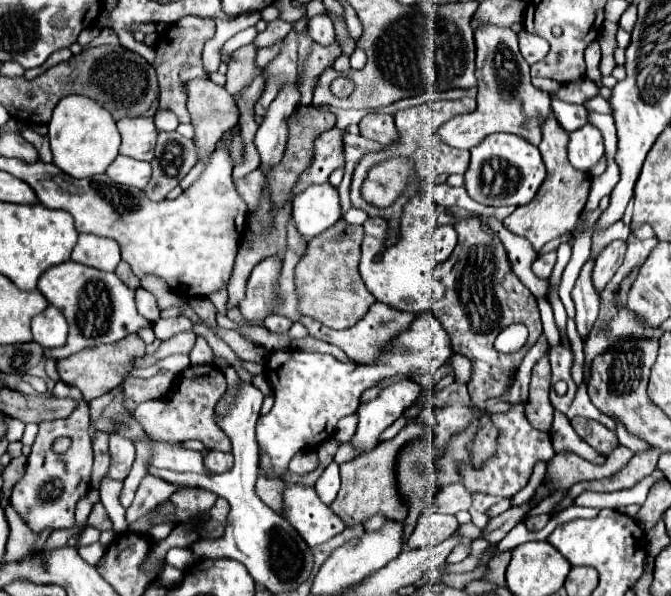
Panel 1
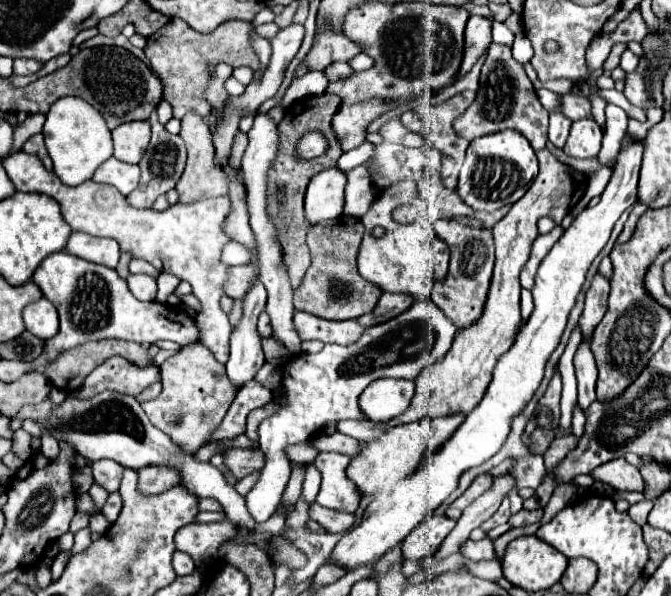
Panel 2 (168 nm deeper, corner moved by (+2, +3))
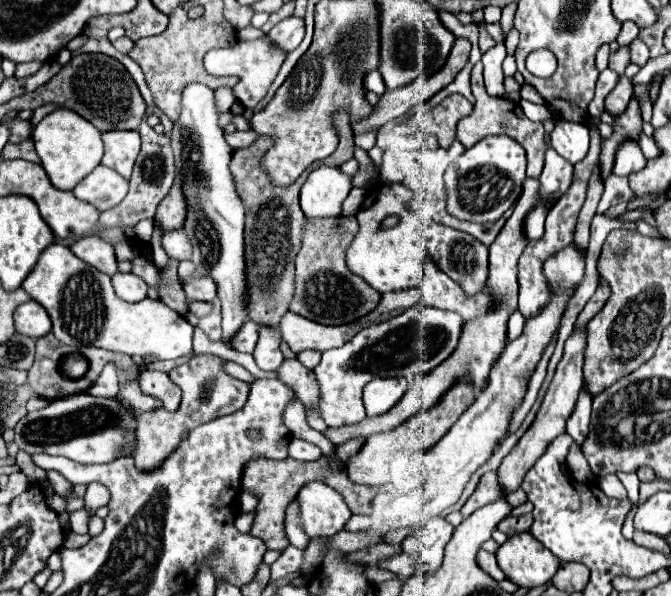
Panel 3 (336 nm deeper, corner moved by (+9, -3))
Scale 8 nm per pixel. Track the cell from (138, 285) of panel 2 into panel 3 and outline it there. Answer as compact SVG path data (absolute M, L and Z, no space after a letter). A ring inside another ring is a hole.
M116 272L112 276L112 286L114 286L116 294L126 302L140 302L148 292L146 282L142 278L138 278L136 274L132 274L132 272L128 272L128 274Z

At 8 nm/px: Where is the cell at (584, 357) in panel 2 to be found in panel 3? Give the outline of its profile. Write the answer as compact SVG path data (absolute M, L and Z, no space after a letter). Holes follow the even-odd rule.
M580 392L578 404L574 408L574 414L568 420L568 430L566 430L578 446L582 446L586 440L588 426L590 426L590 410L592 410L592 396L588 396L586 392Z

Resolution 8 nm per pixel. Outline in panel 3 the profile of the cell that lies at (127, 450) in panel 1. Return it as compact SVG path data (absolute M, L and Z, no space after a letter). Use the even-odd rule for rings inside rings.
M96 482L88 484L88 490L86 490L86 494L84 494L84 502L86 502L84 508L86 508L90 514L94 514L100 506L106 506L108 500L110 500L110 492L108 492L106 486L96 484Z

